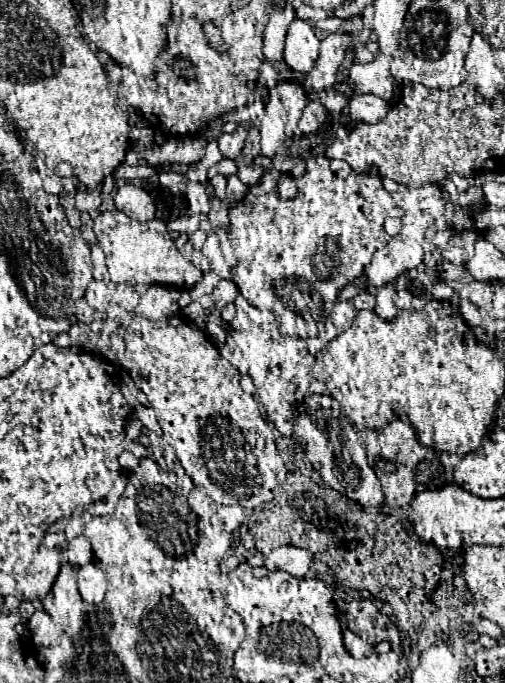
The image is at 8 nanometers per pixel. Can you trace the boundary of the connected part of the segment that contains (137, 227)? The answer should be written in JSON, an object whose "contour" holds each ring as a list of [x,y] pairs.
{"contour":[[[104,210],[96,216],[94,234],[106,256],[110,282],[130,284],[130,286],[160,284],[180,290],[180,288],[192,288],[202,278],[202,270],[176,250],[163,220],[153,219],[140,224],[128,218],[120,210]]]}

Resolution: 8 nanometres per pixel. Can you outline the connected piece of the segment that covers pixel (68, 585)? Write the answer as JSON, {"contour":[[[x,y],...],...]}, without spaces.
{"contour":[[[62,564],[52,590],[42,598],[44,612],[62,626],[64,634],[70,636],[75,644],[80,642],[81,628],[86,622],[86,606],[80,600],[76,586],[76,570]]]}

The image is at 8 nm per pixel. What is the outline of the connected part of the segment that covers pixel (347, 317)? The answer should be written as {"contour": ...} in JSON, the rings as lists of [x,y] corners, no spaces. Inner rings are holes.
{"contour":[[[338,302],[330,316],[326,318],[326,324],[324,324],[324,332],[320,334],[320,340],[328,342],[332,338],[336,338],[342,330],[346,330],[350,326],[354,318],[354,308],[352,308],[352,302]]]}

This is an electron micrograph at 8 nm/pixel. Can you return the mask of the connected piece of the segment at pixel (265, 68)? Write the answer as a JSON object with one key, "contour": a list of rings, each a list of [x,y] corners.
{"contour":[[[264,62],[264,64],[260,66],[258,84],[266,86],[266,88],[274,88],[274,86],[278,84],[278,72],[274,72],[274,68],[272,68],[268,62]]]}

